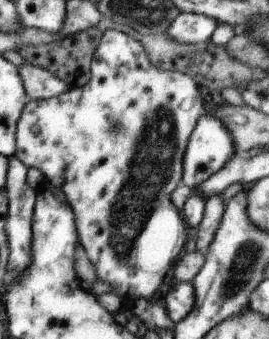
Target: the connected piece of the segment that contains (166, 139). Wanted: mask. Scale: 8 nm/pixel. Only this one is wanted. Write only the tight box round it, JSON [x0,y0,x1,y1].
[16,30,204,304]

